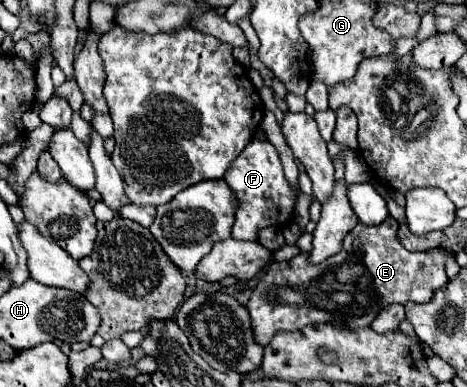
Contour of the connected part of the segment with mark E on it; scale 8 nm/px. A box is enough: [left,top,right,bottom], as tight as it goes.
[247,217,451,345]

